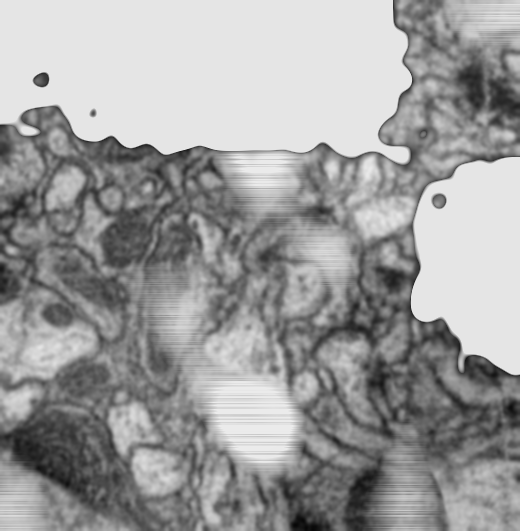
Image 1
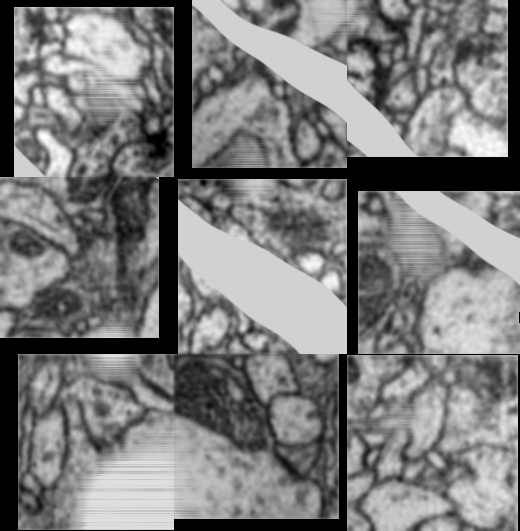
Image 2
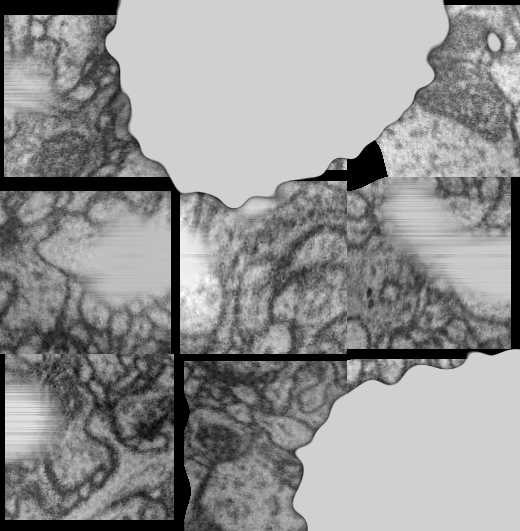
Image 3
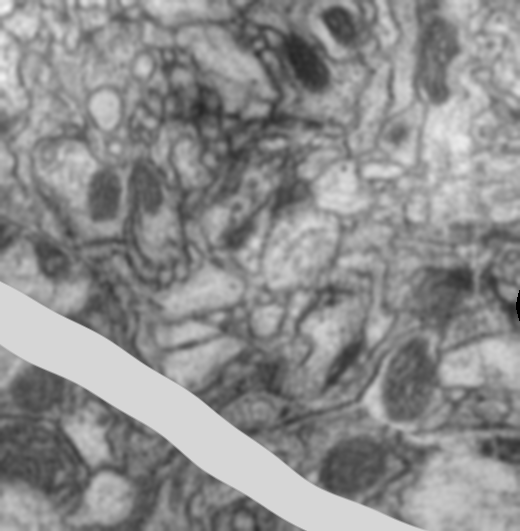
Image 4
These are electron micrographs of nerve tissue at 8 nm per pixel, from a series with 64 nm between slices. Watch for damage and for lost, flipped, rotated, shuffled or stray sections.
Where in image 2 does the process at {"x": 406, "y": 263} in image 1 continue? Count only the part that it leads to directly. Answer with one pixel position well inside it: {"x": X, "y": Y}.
{"x": 393, "y": 5}

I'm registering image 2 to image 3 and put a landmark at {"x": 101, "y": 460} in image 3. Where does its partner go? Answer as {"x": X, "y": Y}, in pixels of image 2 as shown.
{"x": 219, "y": 45}

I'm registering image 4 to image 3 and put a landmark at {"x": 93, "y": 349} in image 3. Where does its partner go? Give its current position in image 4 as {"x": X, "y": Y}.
{"x": 361, "y": 294}

